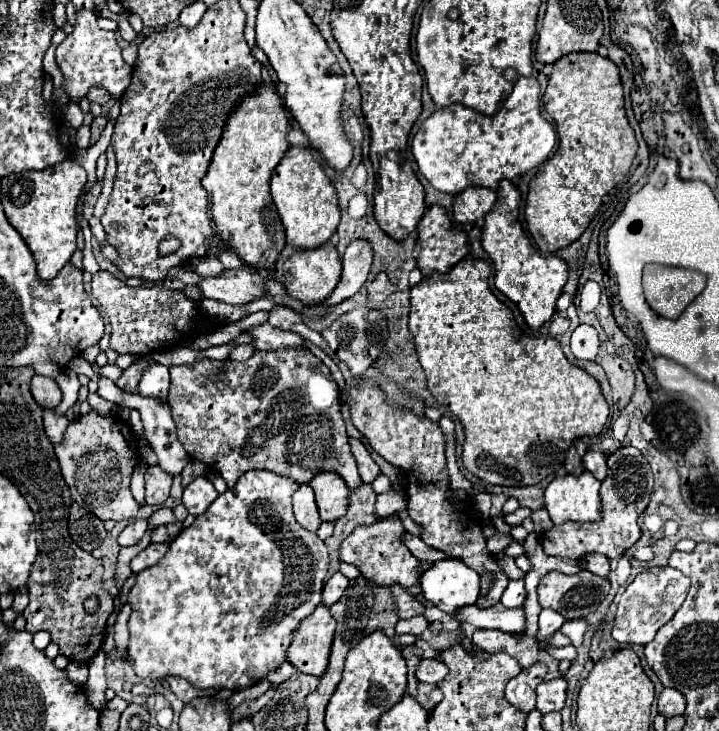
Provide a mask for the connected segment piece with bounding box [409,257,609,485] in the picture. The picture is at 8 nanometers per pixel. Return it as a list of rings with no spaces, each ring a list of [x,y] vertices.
[[[461,259],[453,269],[447,273],[431,273],[425,279],[421,279],[415,287],[411,287],[411,313],[409,313],[409,331],[415,339],[415,349],[419,363],[425,369],[427,375],[427,389],[437,399],[439,405],[443,405],[451,415],[459,419],[465,431],[465,443],[463,443],[463,455],[461,461],[469,473],[473,473],[477,479],[489,485],[537,485],[547,475],[553,475],[565,461],[565,453],[571,447],[571,443],[577,437],[593,437],[599,435],[605,427],[605,421],[609,417],[609,405],[601,393],[599,383],[585,373],[583,369],[569,365],[567,357],[563,355],[559,341],[553,337],[527,337],[517,325],[513,313],[507,305],[503,305],[489,289],[489,273],[491,265],[483,259]]]

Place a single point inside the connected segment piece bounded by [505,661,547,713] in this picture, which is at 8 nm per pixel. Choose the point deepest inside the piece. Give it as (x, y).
(520, 691)

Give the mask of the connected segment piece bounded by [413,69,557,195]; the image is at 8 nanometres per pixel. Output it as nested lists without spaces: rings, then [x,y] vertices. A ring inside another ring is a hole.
[[[513,69],[505,71],[505,77],[513,83],[513,91],[497,113],[481,115],[477,111],[469,111],[467,107],[455,103],[455,105],[437,109],[429,119],[423,121],[423,125],[415,133],[413,157],[419,165],[419,171],[435,189],[445,191],[449,195],[459,195],[467,187],[479,187],[479,185],[497,189],[501,179],[513,179],[513,177],[525,175],[527,171],[539,167],[543,161],[547,161],[547,157],[550,157],[557,143],[557,135],[554,126],[541,117],[537,79],[517,75],[517,71]]]

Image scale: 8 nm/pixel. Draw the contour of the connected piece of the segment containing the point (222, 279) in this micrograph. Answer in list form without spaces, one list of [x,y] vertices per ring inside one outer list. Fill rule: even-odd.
[[[227,269],[217,277],[201,277],[199,289],[205,297],[217,299],[229,305],[245,305],[253,299],[269,293],[275,297],[279,305],[293,307],[295,311],[303,311],[305,305],[297,299],[291,299],[281,283],[275,283],[255,271],[249,269]]]

